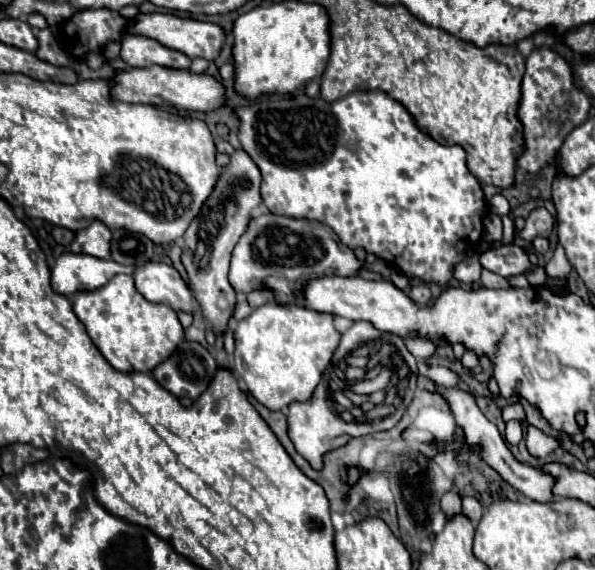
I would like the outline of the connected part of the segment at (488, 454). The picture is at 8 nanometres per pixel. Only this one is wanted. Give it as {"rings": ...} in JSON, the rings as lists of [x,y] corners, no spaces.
{"rings":[[[438,387],[438,391],[448,399],[454,415],[456,415],[456,421],[458,421],[458,427],[464,431],[464,437],[470,445],[474,445],[474,449],[478,451],[478,455],[492,467],[496,469],[502,479],[506,483],[510,483],[514,489],[518,489],[522,495],[526,495],[526,499],[532,499],[532,501],[540,501],[540,503],[550,503],[550,501],[558,501],[558,497],[554,495],[554,483],[556,479],[546,473],[544,469],[538,469],[538,467],[532,467],[532,465],[526,465],[526,463],[520,463],[512,451],[508,449],[508,443],[504,439],[504,435],[498,431],[498,427],[494,423],[490,423],[482,411],[478,409],[474,397],[466,391],[460,391],[460,389],[446,389],[446,387]]]}

